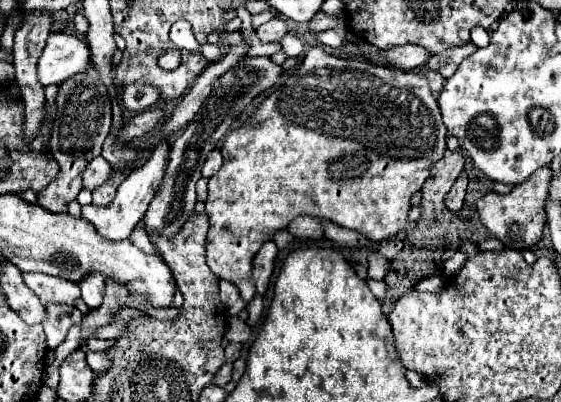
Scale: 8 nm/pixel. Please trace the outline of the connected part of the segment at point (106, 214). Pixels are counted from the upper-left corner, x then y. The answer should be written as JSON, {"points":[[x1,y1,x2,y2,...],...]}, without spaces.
{"points":[[161,141,151,157,147,159,147,163,139,165,137,169,131,171,131,175,119,185,117,189,117,195,113,199,111,205,107,207,95,207,95,205,85,205,83,211,81,211,81,217,83,219,89,219,97,231,101,231,101,235,105,239,113,239,113,241,119,241,119,239,127,239,133,231,133,227,137,225,137,221,145,215,153,195,157,193,157,187,161,185,161,179,165,177,165,169,167,169,167,163,169,163,169,151,171,151,171,143,169,141]]}

